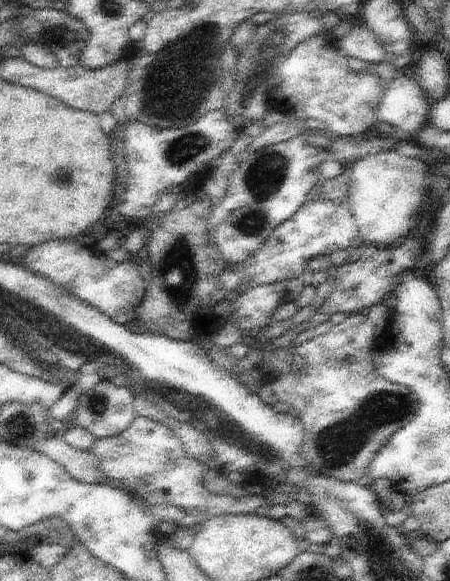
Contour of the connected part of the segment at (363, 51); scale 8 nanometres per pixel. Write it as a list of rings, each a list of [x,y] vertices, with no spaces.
[[[366,22],[362,25],[354,25],[349,33],[338,42],[338,45],[348,57],[372,62],[373,66],[385,59],[382,40],[368,28]]]

